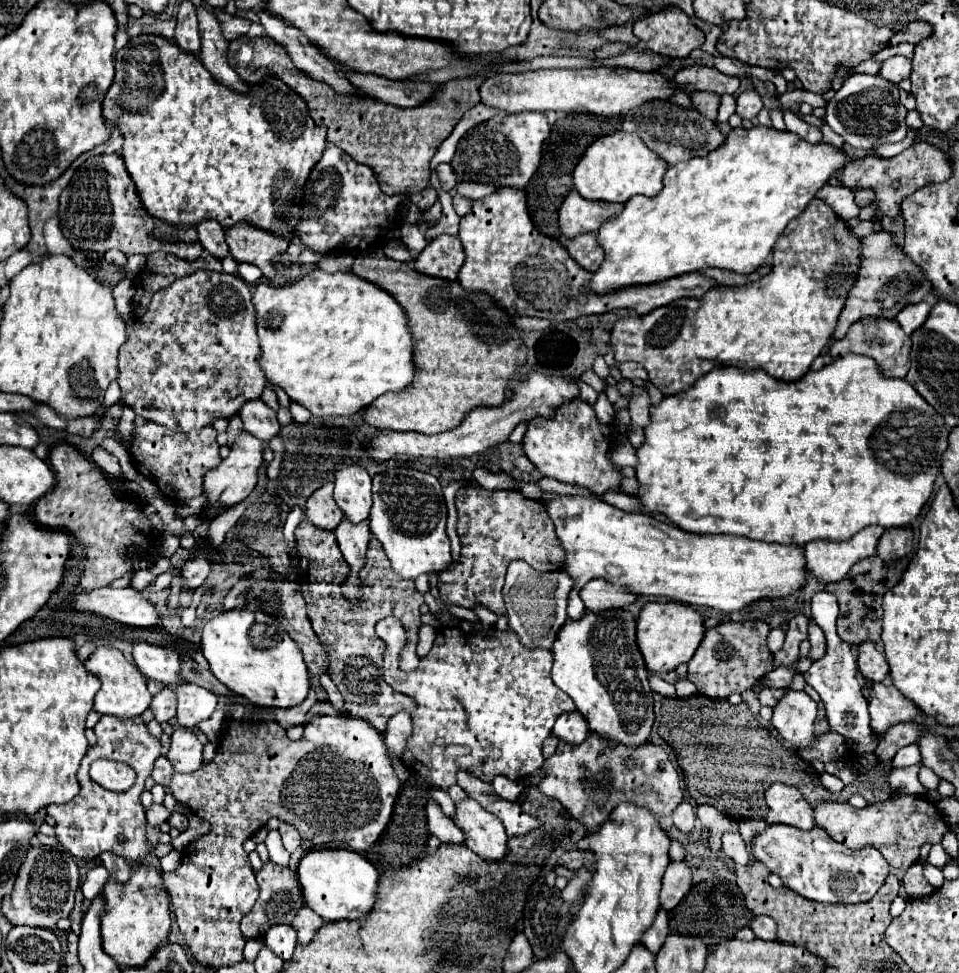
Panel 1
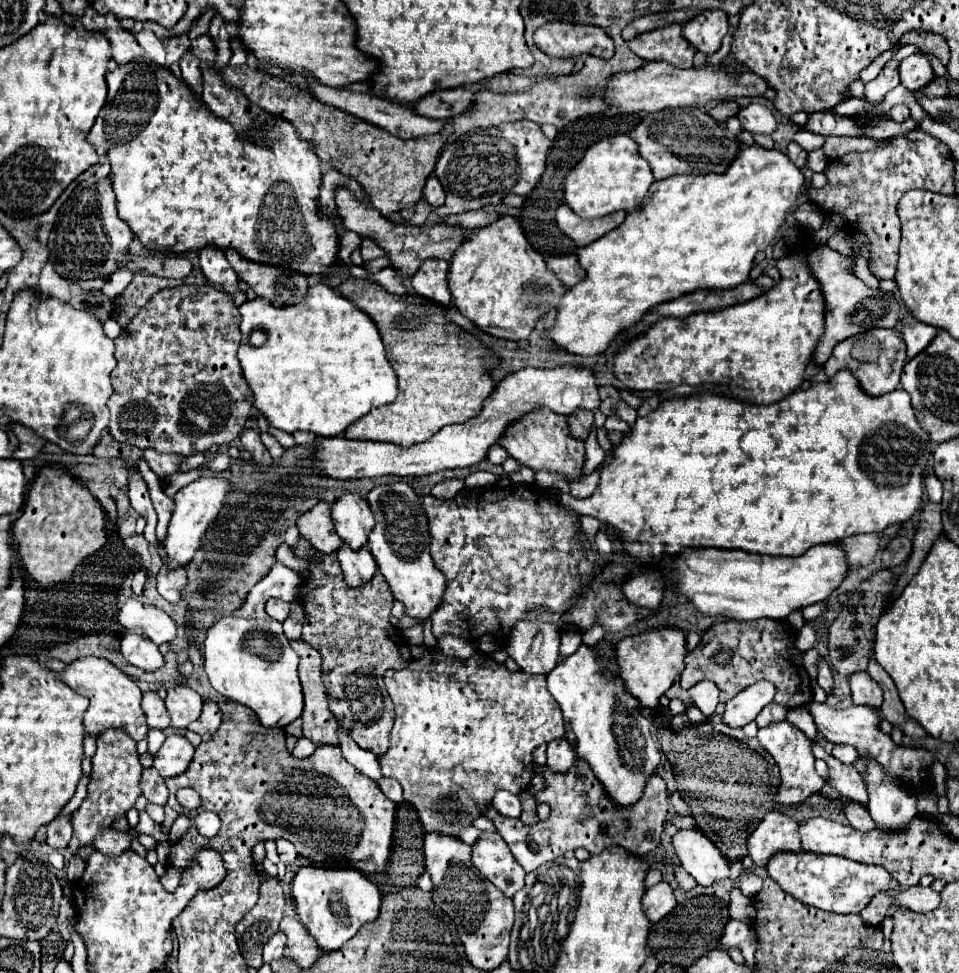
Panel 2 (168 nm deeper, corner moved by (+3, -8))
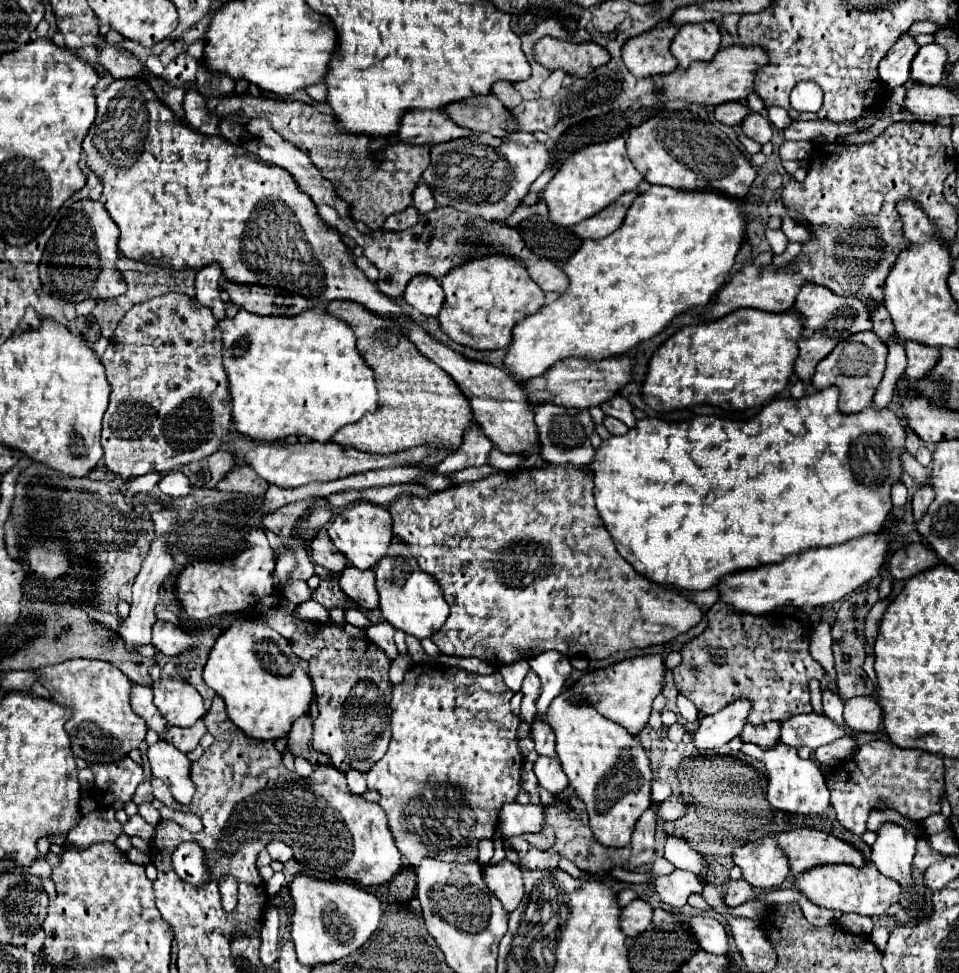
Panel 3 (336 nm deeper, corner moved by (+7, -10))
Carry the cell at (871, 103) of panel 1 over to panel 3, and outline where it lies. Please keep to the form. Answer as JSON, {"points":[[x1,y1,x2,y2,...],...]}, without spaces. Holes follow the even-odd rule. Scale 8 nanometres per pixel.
{"points":[[905,32,905,34,899,36,899,40,895,42,895,46,881,60,881,64,879,64,879,76,881,76,883,84,889,90,895,88,895,86,903,86,911,78,909,76,911,58,915,58,917,52,919,52,919,46,917,46,915,38,909,32]]}

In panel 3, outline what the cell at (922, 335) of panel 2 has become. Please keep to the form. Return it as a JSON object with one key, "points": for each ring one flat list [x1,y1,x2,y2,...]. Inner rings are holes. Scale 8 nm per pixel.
{"points":[[905,342,905,352,907,352,907,370,905,374,911,380,925,378,939,360,939,348,929,348,917,342]]}

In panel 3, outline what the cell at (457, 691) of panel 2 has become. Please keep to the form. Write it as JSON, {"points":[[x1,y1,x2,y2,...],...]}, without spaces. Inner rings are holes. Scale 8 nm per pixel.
{"points":[[457,668,457,674,453,678,453,690,447,688,433,688,429,684,423,686,407,686,407,684,399,684,393,688,393,696,391,696,391,740,389,740,389,750,387,754,381,758,381,762,377,762,367,774,367,786,369,790,377,790,381,800,379,806,385,810,387,820,389,820,389,830,395,836,395,844,399,848,399,852,403,854,407,866,411,868,419,868,419,862,423,858,435,858,441,862,457,862,457,864,465,864,465,862,475,862,479,858,477,854,477,846,479,840,491,840,495,836,497,824,499,824,499,810,503,808,503,804,507,802,515,802,517,792,519,792,519,772,523,766,523,756,519,752,519,742,517,742,517,726,519,726,519,718,515,718,515,714,509,708,509,700,513,698,513,692,505,686,503,678,499,672,493,672,489,676,479,676,473,672,465,672]]}

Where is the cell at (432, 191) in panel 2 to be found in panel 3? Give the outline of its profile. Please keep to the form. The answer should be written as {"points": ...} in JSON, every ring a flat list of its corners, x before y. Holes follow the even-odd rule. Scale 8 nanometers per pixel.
{"points":[[419,182,417,188,413,190,413,206,417,208,419,214,427,214,427,212,431,212,435,208,435,200,433,200,427,184]]}

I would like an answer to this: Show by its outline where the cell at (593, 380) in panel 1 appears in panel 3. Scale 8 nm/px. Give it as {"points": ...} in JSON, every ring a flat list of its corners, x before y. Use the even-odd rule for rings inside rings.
{"points":[[615,396,615,398,611,398,609,402,603,402,603,404,601,404,601,410,603,410,607,416,613,416,613,418,621,420,621,422,627,424,629,428,635,426,635,416,633,416,633,412,631,412,631,404,629,404,629,400,623,398,623,396]]}

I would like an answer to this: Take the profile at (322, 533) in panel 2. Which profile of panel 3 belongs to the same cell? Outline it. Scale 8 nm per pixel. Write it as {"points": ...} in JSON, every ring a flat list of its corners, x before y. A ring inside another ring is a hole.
{"points":[[319,532,315,538,313,538,313,544,311,544,311,554,309,558,323,566,331,576,339,576,341,570,347,566,347,558,343,558,343,554,339,554,331,542,331,538,327,536,327,532]]}

